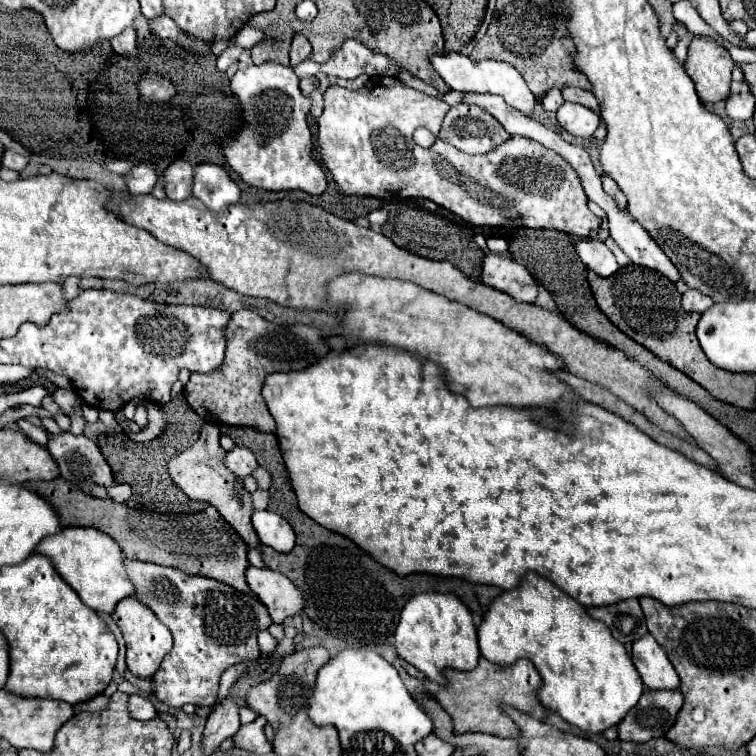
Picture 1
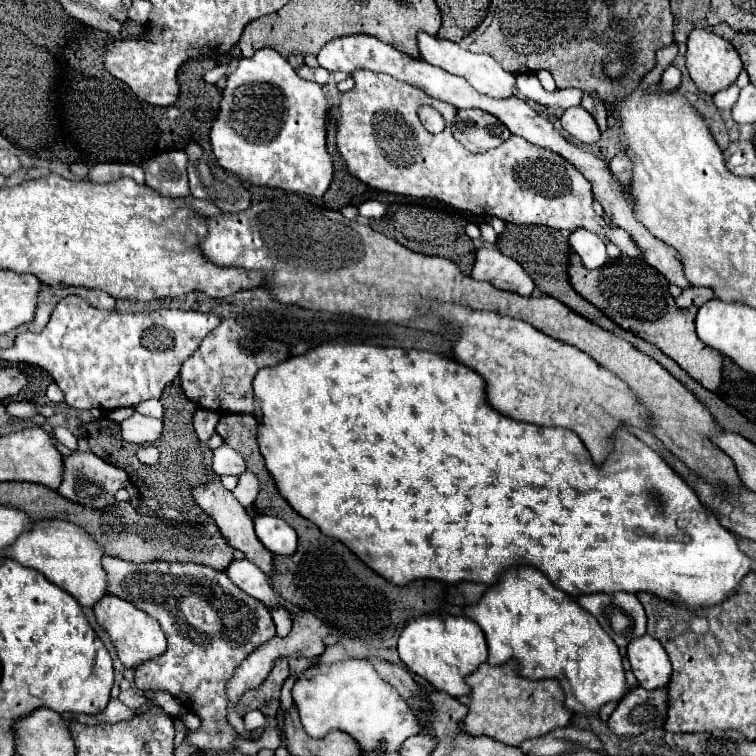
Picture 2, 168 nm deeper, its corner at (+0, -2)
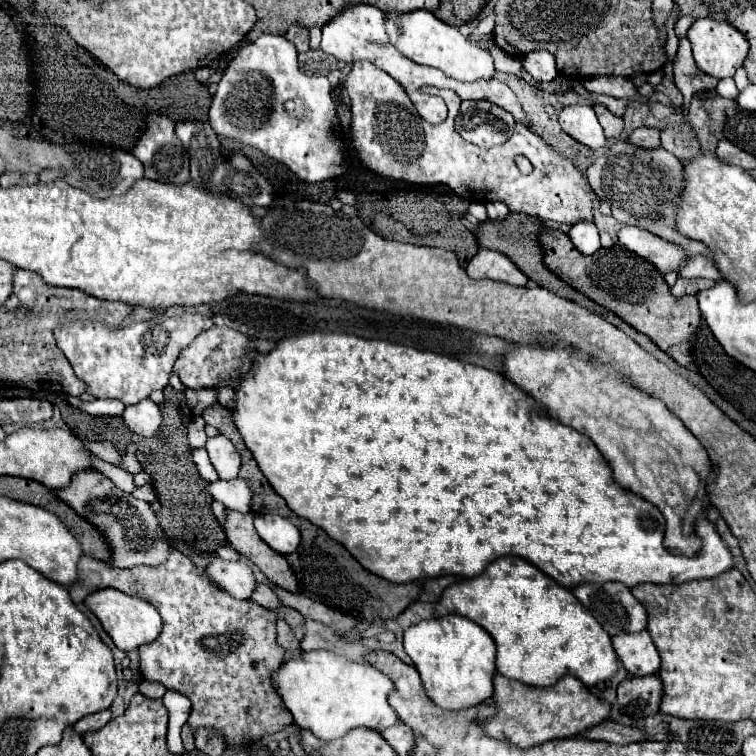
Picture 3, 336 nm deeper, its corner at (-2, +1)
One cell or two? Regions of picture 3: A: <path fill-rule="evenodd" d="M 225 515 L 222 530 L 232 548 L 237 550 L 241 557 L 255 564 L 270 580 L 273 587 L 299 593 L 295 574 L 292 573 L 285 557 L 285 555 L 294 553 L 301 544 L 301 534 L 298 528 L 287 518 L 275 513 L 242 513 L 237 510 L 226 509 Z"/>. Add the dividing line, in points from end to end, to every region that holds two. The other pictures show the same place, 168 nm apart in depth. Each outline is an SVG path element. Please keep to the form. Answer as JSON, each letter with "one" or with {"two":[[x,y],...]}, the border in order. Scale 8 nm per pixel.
{"A":{"two":[[253,513],[252,522],[257,535],[271,549],[284,555]]}}

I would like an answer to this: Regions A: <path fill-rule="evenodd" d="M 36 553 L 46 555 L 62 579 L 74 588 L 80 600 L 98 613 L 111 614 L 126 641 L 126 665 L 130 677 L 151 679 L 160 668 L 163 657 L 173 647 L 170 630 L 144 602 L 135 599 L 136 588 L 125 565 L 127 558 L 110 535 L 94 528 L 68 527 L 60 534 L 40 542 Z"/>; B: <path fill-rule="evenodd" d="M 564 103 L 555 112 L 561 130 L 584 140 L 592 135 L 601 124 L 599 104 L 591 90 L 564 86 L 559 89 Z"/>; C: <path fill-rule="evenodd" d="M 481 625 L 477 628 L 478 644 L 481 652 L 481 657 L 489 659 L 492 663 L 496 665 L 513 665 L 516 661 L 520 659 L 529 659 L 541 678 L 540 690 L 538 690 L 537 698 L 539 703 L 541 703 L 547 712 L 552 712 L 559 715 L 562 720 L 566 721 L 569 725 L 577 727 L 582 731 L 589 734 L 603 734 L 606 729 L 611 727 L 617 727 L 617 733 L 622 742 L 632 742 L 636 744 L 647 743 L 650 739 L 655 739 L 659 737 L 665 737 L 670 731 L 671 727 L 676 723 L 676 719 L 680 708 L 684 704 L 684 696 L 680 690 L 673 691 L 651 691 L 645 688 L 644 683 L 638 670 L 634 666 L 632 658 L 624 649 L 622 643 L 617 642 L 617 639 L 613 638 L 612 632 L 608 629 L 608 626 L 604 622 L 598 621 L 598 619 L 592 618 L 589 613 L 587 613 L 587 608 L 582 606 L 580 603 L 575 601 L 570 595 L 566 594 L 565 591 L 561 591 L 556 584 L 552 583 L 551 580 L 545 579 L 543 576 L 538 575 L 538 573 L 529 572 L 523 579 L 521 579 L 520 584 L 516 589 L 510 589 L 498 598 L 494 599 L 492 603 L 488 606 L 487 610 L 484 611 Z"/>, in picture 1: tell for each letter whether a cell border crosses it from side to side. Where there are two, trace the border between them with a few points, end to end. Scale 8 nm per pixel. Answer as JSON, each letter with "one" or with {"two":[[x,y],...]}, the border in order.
{"A":{"two":[[134,596],[124,598],[110,613]]},"B":{"two":[[565,102],[577,102],[598,112]]},"C":{"two":[[645,688],[636,705],[618,726]]}}

